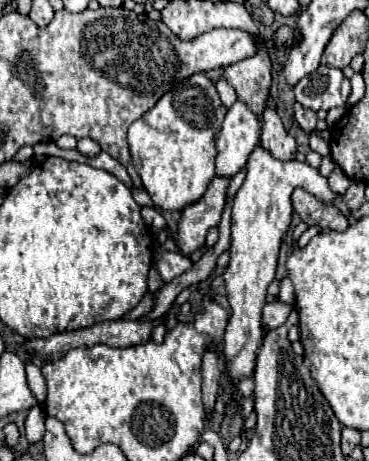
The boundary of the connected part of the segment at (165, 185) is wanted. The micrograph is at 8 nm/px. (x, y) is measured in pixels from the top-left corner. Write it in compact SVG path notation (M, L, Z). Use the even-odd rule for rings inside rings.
M193 74L129 126L133 166L157 208L183 210L205 194L215 176L215 140L225 114L227 108L219 100L215 84L205 74Z

